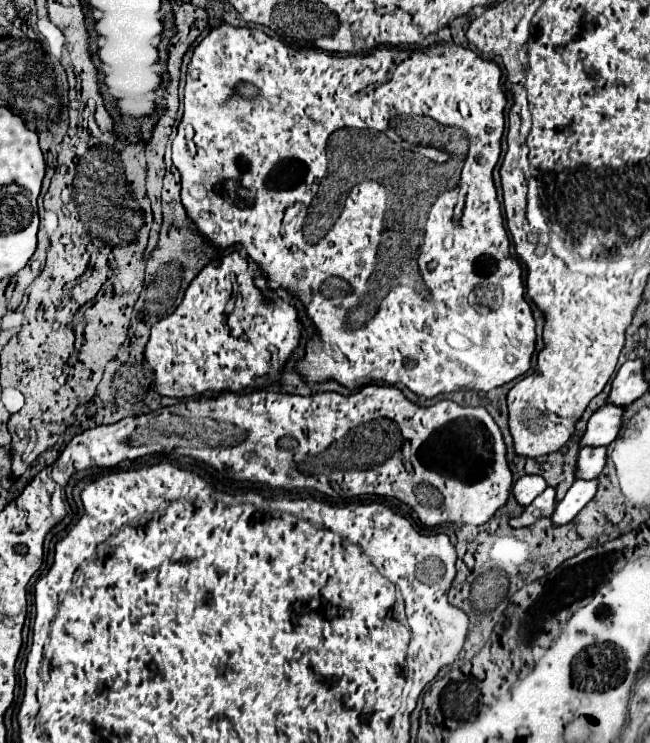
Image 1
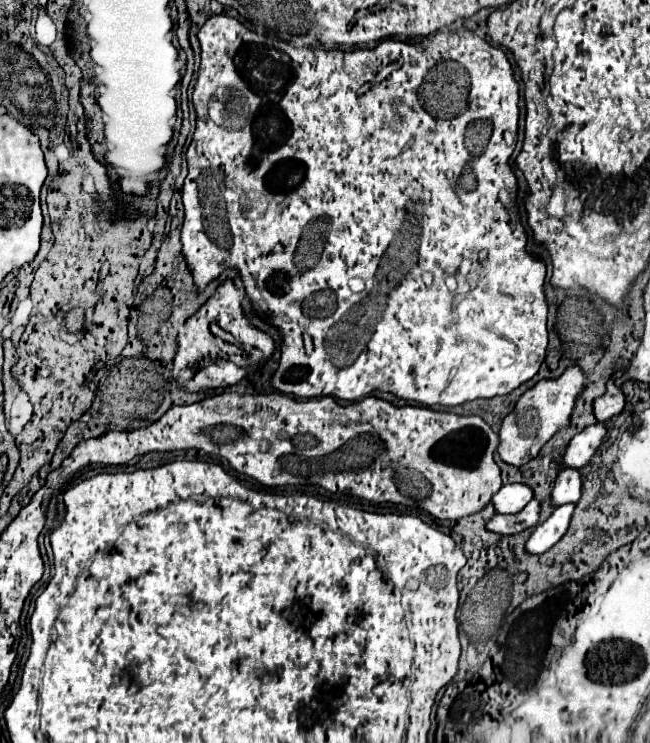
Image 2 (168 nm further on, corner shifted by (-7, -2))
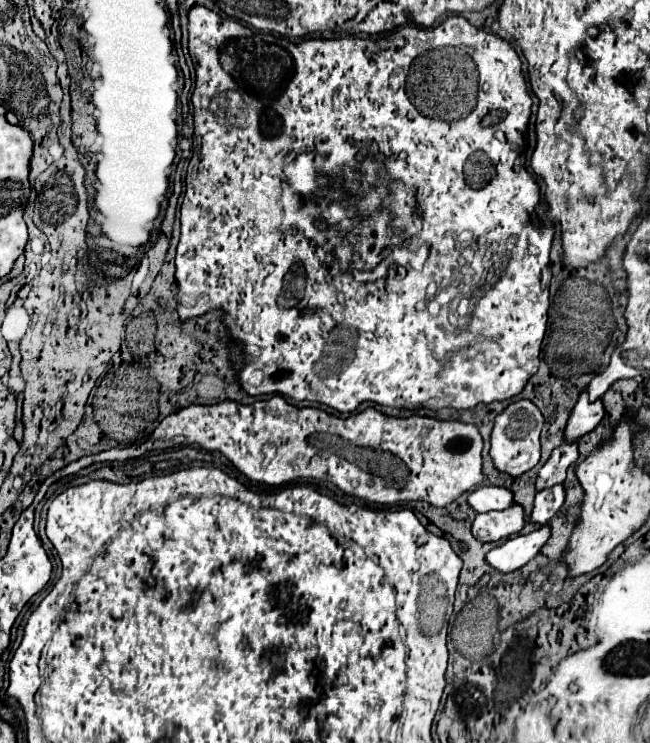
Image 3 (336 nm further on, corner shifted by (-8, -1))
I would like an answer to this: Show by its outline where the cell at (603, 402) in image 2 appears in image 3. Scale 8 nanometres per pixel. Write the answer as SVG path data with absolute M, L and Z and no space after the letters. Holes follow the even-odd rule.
M580 393L576 407L572 409L570 421L566 425L566 441L578 441L582 435L590 433L606 415L602 399L590 401L588 393Z

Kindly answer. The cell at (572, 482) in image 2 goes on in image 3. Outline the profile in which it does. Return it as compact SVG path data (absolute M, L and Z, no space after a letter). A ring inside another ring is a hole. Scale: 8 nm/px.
M554 485L554 487L548 487L548 489L542 489L536 499L534 499L534 509L532 509L532 515L530 515L530 521L532 523L538 523L538 525L544 525L548 523L548 519L552 519L560 507L564 505L566 501L566 495L564 495L564 485Z

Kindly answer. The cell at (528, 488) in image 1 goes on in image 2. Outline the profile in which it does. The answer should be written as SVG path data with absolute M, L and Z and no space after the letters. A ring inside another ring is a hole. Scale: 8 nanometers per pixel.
M505 484L499 492L495 492L491 504L495 514L517 514L525 504L533 500L533 490L525 484Z

